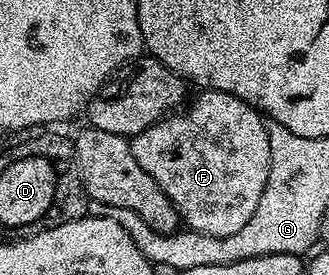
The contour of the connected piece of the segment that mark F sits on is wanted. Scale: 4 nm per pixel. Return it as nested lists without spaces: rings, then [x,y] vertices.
[[[205,89],[197,94],[185,109],[133,136],[130,148],[140,169],[164,189],[170,204],[178,210],[179,220],[189,230],[228,237],[248,225],[260,197],[264,197],[270,168],[267,120],[235,95]]]

